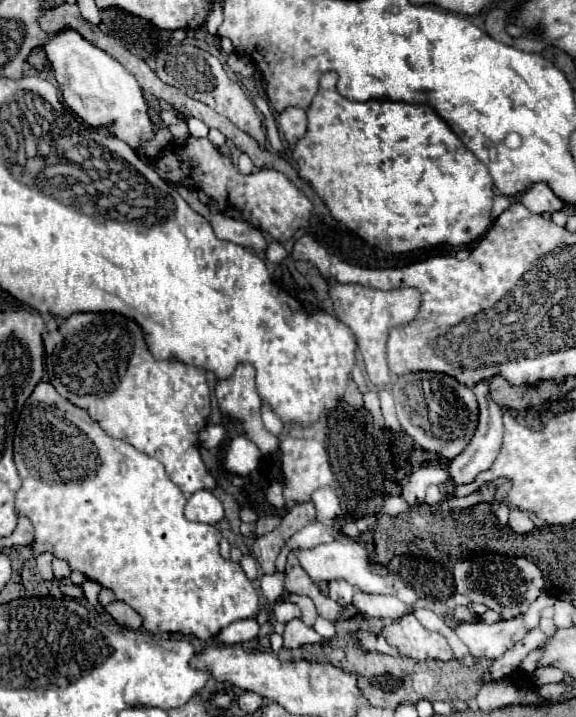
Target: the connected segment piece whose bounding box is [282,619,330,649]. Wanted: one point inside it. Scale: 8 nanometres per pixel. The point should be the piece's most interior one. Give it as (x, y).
(297, 634)

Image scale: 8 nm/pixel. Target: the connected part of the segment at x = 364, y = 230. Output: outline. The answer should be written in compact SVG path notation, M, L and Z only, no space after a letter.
M324 73L320 79L320 89L316 93L316 97L312 99L312 105L308 107L308 131L306 137L302 137L302 141L298 141L298 145L294 147L292 159L296 163L296 171L300 173L302 179L306 179L314 193L324 201L324 205L328 207L330 215L334 221L342 223L344 227L348 227L350 231L354 231L356 235L360 235L362 239L366 239L370 245L386 251L386 253L410 253L416 249L426 249L426 247L434 247L434 245L468 245L472 241L476 241L478 237L482 237L486 233L486 229L492 223L490 217L490 209L492 209L492 199L494 199L494 185L492 185L492 177L488 173L488 169L462 145L462 141L452 133L452 129L428 107L428 105L410 105L410 103L394 103L394 101L366 101L366 103L350 103L346 101L338 91L336 91L336 73Z

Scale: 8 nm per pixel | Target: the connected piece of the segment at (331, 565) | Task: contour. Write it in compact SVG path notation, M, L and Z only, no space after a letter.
M332 541L332 543L324 543L324 545L318 545L318 547L312 547L312 549L294 549L292 553L298 557L300 565L304 567L304 571L314 579L314 581L320 581L320 579L344 579L348 581L350 585L354 585L356 589L360 589L362 593L368 593L368 595L394 595L396 593L396 587L382 575L376 575L372 571L368 571L366 563L358 563L358 554L365 554L367 552L365 548L361 548L356 541L350 541L350 543L342 543L342 541Z

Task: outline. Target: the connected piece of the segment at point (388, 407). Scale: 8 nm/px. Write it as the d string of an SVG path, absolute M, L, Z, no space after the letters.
M378 391L378 397L380 397L380 405L382 405L382 415L384 415L384 425L388 429L394 429L394 431L400 431L400 425L396 421L396 409L394 409L394 399L388 391Z

